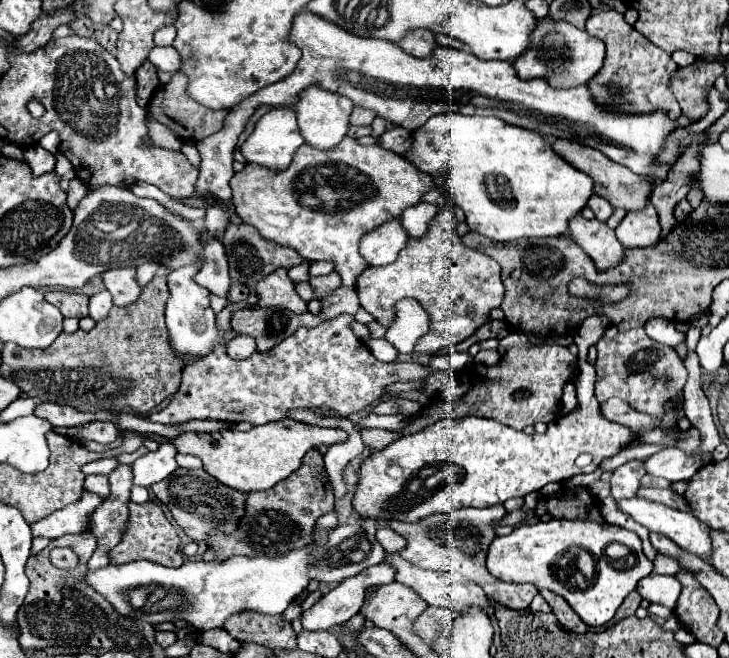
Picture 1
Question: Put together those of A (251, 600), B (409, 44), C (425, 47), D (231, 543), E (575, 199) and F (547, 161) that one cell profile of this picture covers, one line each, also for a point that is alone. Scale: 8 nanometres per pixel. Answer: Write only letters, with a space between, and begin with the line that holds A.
A
B C
D
E F

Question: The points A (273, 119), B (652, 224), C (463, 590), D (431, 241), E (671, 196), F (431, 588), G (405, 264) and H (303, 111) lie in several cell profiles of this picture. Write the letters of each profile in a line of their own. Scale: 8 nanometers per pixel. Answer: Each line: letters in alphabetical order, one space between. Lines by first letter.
A
B
C F
D G
E
H

